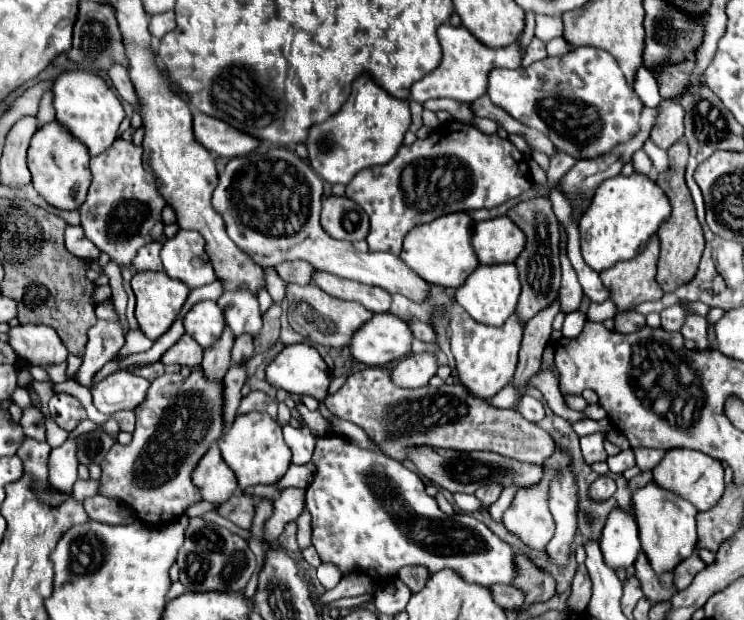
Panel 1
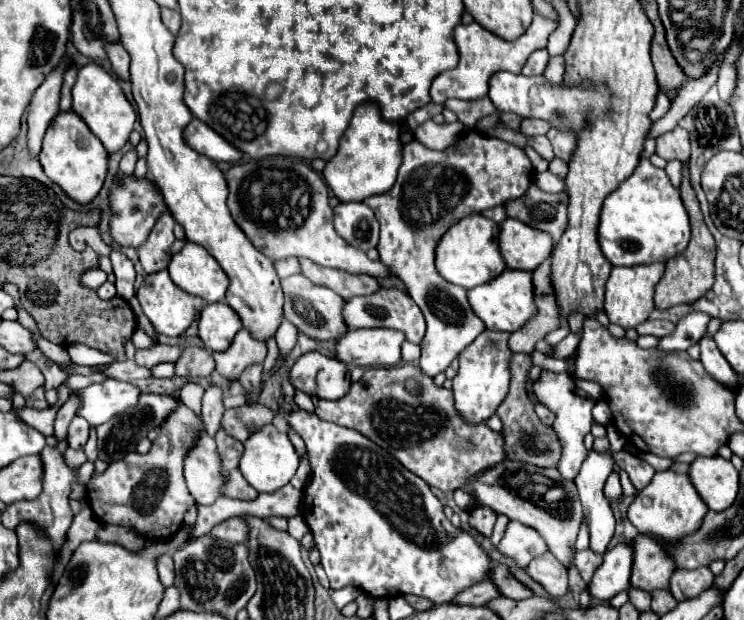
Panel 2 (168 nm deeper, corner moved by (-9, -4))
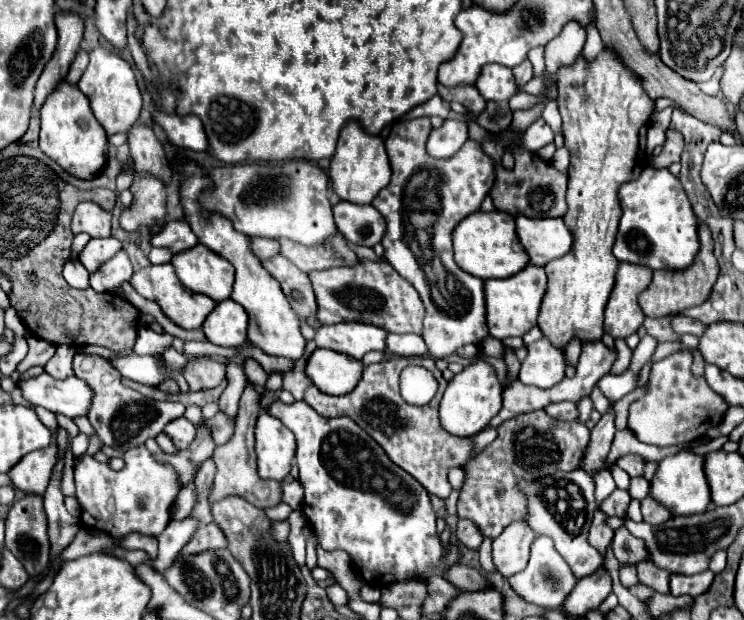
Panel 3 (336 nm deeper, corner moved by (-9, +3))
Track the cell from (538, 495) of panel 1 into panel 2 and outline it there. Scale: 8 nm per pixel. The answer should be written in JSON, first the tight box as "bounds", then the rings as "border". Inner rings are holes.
{"bounds":[498,521,548,567],"border":[[[510,521],[506,535],[498,543],[498,551],[502,555],[510,557],[520,567],[526,567],[536,555],[548,551],[548,545],[530,527],[524,527],[522,523]]]}

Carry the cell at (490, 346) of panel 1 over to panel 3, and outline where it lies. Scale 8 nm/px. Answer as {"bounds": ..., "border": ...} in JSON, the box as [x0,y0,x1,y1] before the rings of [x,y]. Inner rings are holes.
{"bounds":[440,358,502,436],"border":[[[478,358],[448,382],[448,388],[440,402],[440,422],[448,432],[456,436],[474,436],[488,424],[488,420],[492,420],[498,414],[500,406],[502,382],[498,380],[494,366]]]}

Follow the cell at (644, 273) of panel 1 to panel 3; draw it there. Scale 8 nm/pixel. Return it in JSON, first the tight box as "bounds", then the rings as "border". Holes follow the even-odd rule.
{"bounds":[604,264,652,338],"border":[[[618,264],[616,284],[610,294],[604,320],[604,332],[612,338],[628,338],[642,326],[646,316],[638,304],[638,296],[648,288],[652,274],[652,268],[644,268],[642,264]]]}

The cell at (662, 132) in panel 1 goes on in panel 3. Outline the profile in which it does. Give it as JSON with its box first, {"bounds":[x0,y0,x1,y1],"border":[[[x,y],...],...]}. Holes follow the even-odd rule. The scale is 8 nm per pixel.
{"bounds":[650,130,684,168],"border":[[[678,130],[666,132],[666,142],[662,146],[660,156],[652,156],[650,164],[654,168],[668,168],[674,162],[680,162],[680,154],[684,150],[684,136]]]}

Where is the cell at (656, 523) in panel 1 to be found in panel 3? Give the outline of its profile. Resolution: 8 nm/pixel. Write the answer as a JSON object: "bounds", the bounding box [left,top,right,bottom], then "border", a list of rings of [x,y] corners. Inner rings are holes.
{"bounds":[648,452,712,516],"border":[[[678,452],[674,456],[660,460],[656,468],[656,476],[650,482],[648,496],[664,504],[672,512],[672,516],[690,516],[690,514],[704,512],[712,500],[710,500],[710,488],[702,470],[702,456],[694,456],[692,452]]]}

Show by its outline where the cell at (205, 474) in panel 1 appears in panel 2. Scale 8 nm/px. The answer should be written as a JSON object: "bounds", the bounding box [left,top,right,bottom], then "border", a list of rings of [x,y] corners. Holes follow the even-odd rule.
{"bounds":[184,435,226,505],"border":[[[200,435],[192,449],[184,457],[184,477],[190,495],[194,497],[196,505],[210,505],[220,497],[220,489],[226,485],[226,481],[220,475],[220,457],[216,455],[216,443],[208,435]]]}

